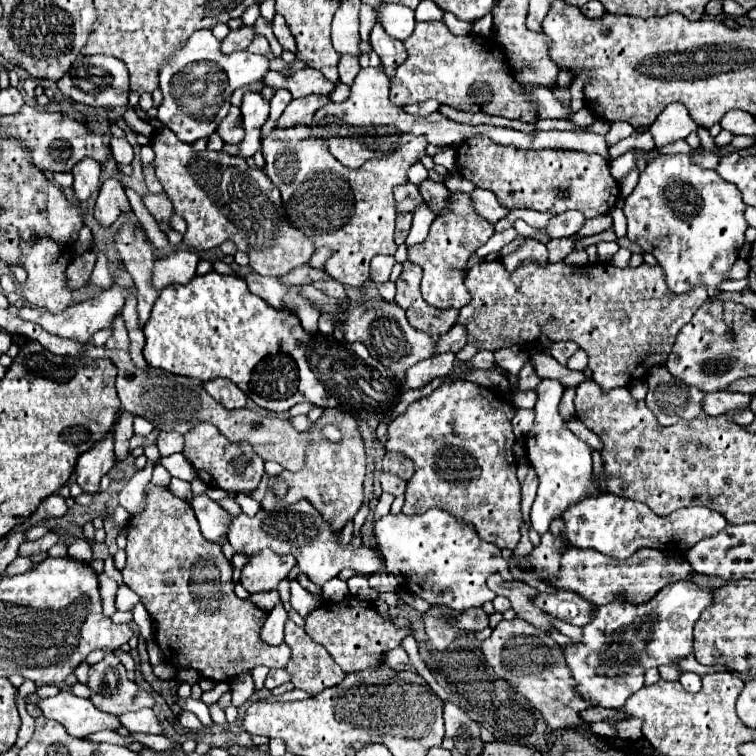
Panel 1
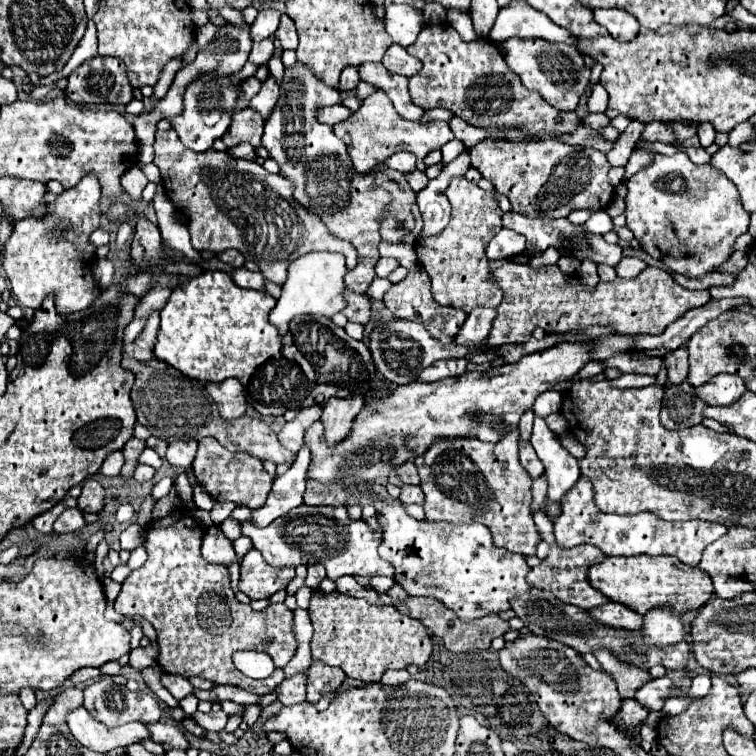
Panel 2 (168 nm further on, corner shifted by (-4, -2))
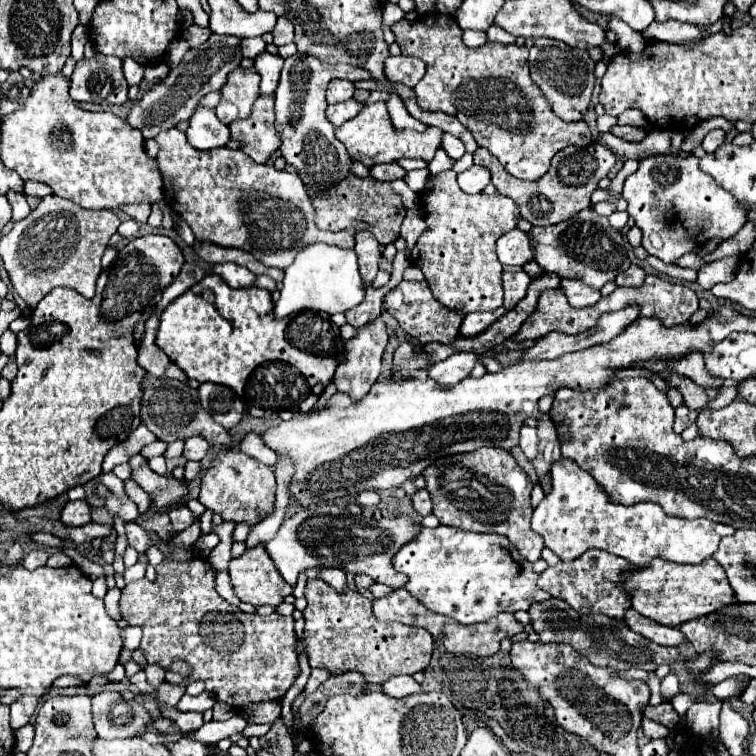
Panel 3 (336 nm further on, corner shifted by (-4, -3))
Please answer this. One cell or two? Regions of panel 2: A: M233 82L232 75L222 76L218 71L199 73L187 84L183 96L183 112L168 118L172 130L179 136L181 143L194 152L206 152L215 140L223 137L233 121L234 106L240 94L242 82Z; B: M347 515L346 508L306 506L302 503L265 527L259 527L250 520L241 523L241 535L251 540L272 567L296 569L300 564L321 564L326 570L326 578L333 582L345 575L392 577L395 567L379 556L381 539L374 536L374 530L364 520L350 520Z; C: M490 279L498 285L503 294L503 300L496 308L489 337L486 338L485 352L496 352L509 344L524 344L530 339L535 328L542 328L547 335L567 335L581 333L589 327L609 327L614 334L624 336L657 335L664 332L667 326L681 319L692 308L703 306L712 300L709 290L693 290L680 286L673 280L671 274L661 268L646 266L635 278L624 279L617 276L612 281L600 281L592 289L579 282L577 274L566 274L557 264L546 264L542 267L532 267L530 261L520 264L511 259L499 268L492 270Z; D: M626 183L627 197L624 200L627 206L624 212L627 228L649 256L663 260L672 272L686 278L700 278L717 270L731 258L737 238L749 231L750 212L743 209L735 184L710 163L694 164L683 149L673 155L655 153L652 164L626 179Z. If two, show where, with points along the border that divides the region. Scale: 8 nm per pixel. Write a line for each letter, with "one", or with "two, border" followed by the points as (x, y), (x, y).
A: one
B: one
C: one
D: one

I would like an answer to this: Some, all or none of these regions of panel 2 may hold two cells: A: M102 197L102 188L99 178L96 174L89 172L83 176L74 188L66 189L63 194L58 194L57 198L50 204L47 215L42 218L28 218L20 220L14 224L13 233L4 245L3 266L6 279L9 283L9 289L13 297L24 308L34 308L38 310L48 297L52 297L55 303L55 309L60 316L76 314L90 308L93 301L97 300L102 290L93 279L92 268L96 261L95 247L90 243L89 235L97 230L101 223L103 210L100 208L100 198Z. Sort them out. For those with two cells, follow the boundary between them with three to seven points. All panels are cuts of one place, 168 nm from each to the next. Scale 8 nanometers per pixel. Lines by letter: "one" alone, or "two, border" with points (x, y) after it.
A: one

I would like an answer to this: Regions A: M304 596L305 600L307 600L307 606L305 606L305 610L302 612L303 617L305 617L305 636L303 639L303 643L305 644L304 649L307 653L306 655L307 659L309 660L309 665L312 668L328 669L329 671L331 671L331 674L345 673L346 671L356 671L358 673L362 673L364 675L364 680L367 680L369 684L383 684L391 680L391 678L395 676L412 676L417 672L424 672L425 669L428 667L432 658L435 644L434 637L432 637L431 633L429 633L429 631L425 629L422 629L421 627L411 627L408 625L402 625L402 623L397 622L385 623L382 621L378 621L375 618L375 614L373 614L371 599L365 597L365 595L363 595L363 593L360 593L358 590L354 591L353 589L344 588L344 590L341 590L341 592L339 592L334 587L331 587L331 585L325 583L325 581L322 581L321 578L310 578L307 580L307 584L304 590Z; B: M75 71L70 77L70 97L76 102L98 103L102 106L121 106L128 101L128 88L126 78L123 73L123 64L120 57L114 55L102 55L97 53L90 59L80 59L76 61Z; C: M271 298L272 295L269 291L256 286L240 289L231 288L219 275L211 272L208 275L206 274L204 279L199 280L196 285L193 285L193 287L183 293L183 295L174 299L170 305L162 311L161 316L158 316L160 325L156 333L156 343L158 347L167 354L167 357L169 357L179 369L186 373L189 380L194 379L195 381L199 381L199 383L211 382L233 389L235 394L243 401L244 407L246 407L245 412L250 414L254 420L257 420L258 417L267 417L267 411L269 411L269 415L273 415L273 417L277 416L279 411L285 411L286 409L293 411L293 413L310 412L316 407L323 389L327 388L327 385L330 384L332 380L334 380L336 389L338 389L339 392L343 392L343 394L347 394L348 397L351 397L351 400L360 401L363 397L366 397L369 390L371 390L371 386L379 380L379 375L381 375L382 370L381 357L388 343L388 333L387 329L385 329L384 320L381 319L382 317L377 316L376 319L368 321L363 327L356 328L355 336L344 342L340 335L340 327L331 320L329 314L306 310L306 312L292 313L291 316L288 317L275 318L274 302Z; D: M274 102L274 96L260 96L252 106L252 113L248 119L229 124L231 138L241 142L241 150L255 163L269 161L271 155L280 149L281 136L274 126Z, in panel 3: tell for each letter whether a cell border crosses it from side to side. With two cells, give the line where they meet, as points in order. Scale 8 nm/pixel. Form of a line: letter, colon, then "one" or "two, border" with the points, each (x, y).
A: one
B: one
C: two, border (345, 342), (338, 365), (334, 369), (334, 379)
D: one

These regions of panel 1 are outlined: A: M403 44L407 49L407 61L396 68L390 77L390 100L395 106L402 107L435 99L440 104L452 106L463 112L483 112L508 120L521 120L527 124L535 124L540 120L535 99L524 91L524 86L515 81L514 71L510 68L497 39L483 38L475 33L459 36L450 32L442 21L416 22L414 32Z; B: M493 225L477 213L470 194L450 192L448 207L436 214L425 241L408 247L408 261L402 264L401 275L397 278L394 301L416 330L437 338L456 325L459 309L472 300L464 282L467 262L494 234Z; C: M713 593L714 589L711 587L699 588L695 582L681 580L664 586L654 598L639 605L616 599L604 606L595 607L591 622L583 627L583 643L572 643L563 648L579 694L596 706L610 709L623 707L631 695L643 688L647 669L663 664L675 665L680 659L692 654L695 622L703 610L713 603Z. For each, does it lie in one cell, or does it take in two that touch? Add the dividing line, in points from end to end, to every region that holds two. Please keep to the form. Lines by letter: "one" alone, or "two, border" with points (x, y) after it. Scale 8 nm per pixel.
A: one
B: two, border (408, 261), (413, 261), (421, 269), (419, 288), (429, 304), (440, 309), (458, 309)
C: one

